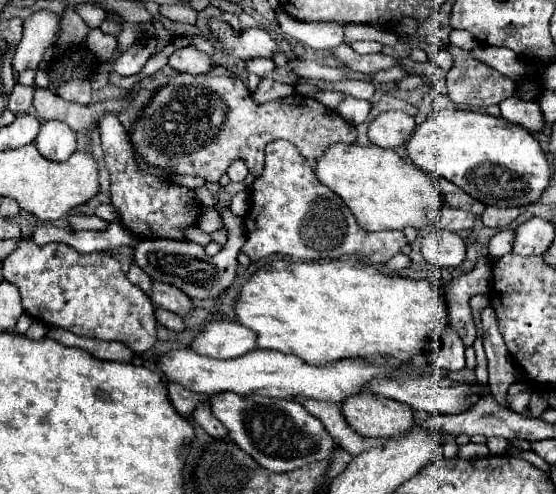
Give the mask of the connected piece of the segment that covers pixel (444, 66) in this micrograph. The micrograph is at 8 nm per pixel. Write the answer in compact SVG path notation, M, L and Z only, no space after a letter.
M440 49L438 53L432 55L432 63L436 63L442 71L450 71L450 67L454 65L454 57L446 49Z

